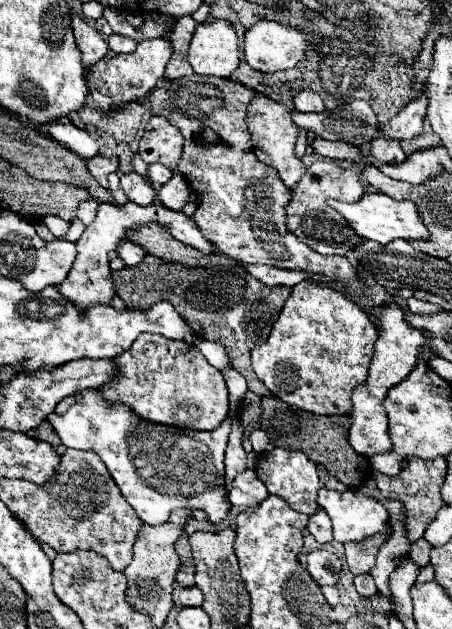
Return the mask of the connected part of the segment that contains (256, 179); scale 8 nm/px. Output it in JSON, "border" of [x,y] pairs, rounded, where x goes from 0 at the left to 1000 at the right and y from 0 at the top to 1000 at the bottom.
{"border":[[[423,27],[392,30],[374,59],[383,91],[365,110],[365,126],[392,129],[356,129],[356,135],[330,151],[338,183],[365,186],[409,218],[396,275],[409,281],[418,300],[440,313],[440,326],[423,348],[440,358],[445,370],[471,383],[485,402],[520,415],[719,434],[737,444],[746,440],[763,453],[777,453],[785,463],[799,463],[785,424],[768,415],[768,409],[715,409],[635,364],[631,329],[644,320],[644,304],[626,294],[626,288],[617,288],[600,262],[586,262],[564,250],[542,202],[542,170],[569,148],[511,126],[427,119],[414,97],[414,78],[431,43],[436,37]]]}

